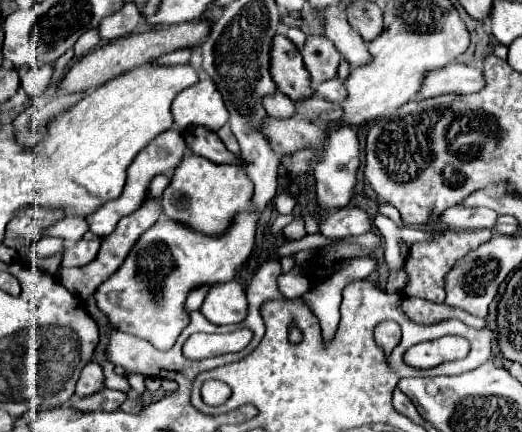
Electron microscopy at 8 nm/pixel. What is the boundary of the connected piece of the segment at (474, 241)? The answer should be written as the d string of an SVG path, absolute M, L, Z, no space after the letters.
M486 228L471 231L445 231L445 233L439 233L439 237L431 243L413 243L403 265L407 273L407 285L403 287L403 295L441 303L439 299L445 299L445 275L468 252L489 241L491 235L493 235L491 230Z

